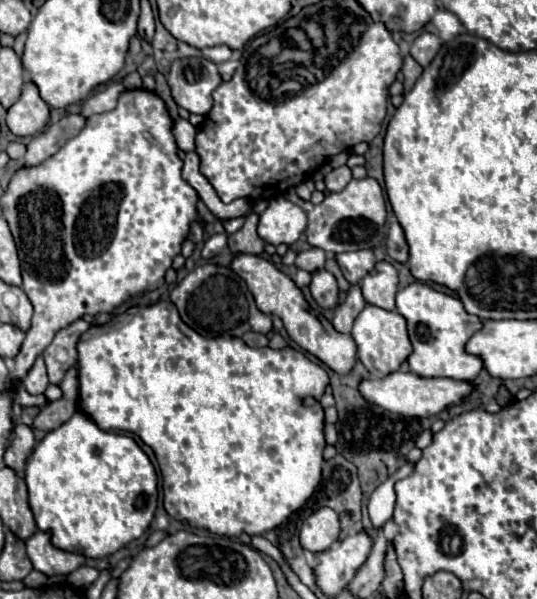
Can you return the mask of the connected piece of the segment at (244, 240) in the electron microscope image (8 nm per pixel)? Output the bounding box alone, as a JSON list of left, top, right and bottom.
[229,212,265,254]

